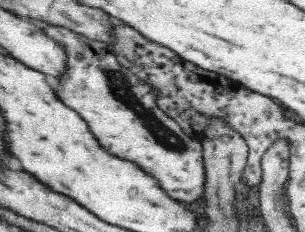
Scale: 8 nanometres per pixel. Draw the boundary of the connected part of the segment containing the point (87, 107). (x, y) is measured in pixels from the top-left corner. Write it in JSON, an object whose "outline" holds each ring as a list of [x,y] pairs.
{"outline":[[[34,19],[31,21],[38,23],[42,32],[46,33],[46,36],[52,38],[53,41],[60,45],[66,45],[67,65],[69,65],[67,72],[59,79],[53,80],[58,96],[68,105],[72,105],[72,109],[76,109],[88,121],[88,125],[92,125],[92,133],[96,133],[95,137],[99,138],[103,148],[110,150],[112,154],[116,154],[118,157],[136,162],[136,165],[139,165],[142,170],[152,174],[152,177],[156,178],[160,185],[167,190],[168,195],[175,198],[176,201],[186,204],[196,202],[200,206],[202,201],[206,199],[207,183],[203,141],[192,139],[191,134],[185,133],[177,121],[168,117],[160,109],[157,101],[159,91],[151,83],[140,79],[130,69],[124,67],[108,43],[92,41],[90,37],[84,37],[83,34],[76,33],[72,29],[66,29],[66,27],[56,27],[56,25],[50,25],[48,22]]]}

